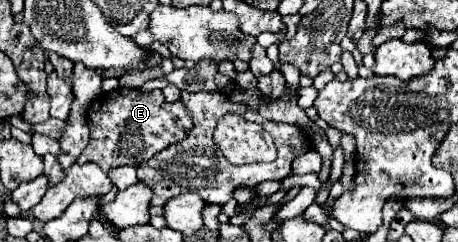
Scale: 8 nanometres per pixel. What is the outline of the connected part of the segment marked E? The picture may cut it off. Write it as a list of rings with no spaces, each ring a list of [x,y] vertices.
[[[115,89],[111,93],[103,93],[101,97],[97,97],[89,109],[87,109],[87,125],[91,129],[91,141],[89,145],[85,147],[85,151],[81,153],[81,157],[77,159],[77,163],[85,163],[85,161],[93,161],[97,163],[105,173],[115,169],[115,167],[121,167],[121,165],[141,165],[145,161],[149,161],[155,153],[163,151],[165,147],[173,145],[173,143],[179,143],[183,141],[189,131],[191,131],[191,119],[189,119],[189,113],[185,111],[185,105],[181,101],[175,101],[175,103],[167,103],[161,89],[155,89],[151,93],[137,93],[135,89]]]

